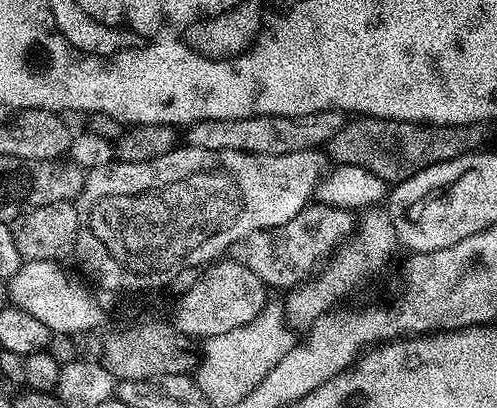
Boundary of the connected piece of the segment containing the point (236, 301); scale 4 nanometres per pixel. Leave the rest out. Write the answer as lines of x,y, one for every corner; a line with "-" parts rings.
221,258
210,263
201,274
182,294
181,301
171,317
173,327
185,336
201,336
202,341
210,340
215,334
227,334
227,330
249,324
265,309
267,285
261,281
259,274
251,274
247,266
235,262
232,258

